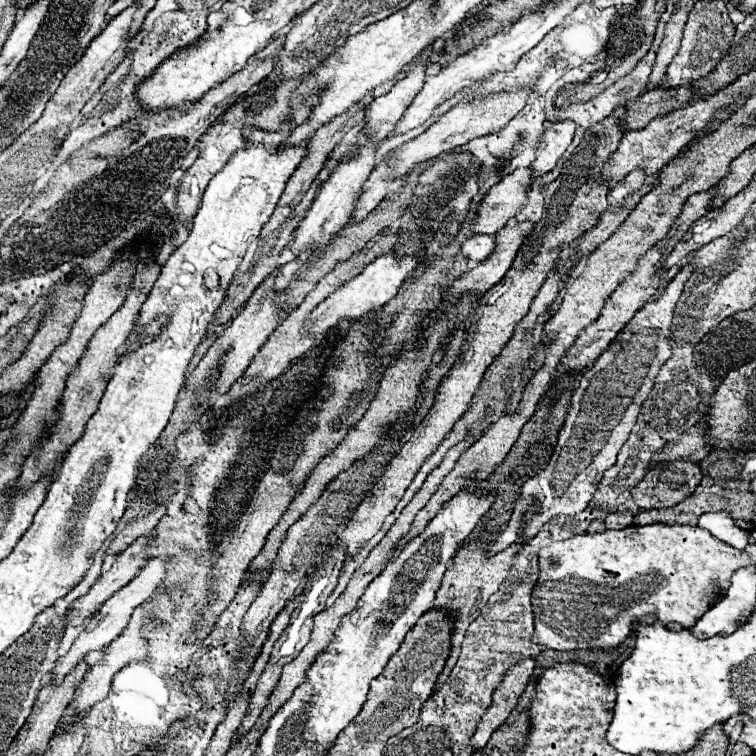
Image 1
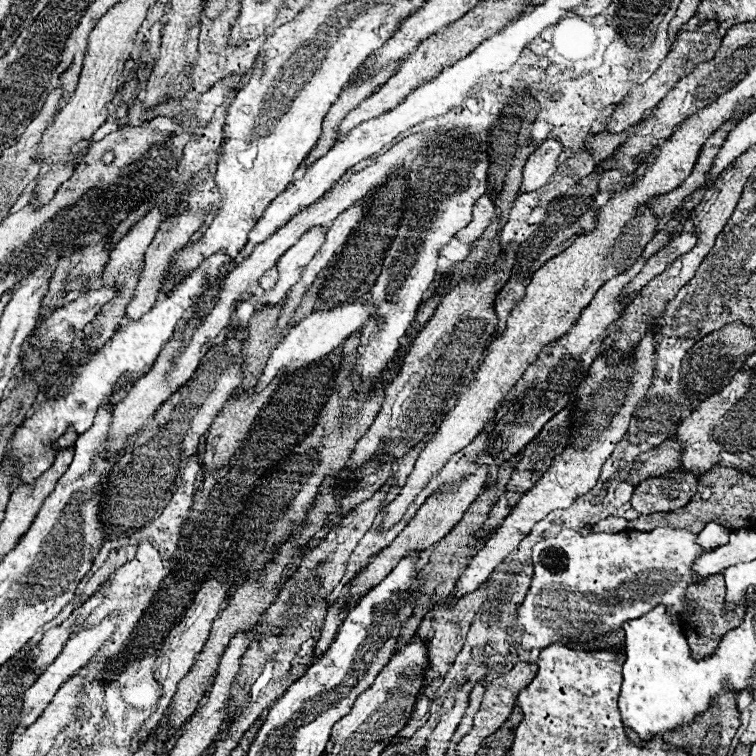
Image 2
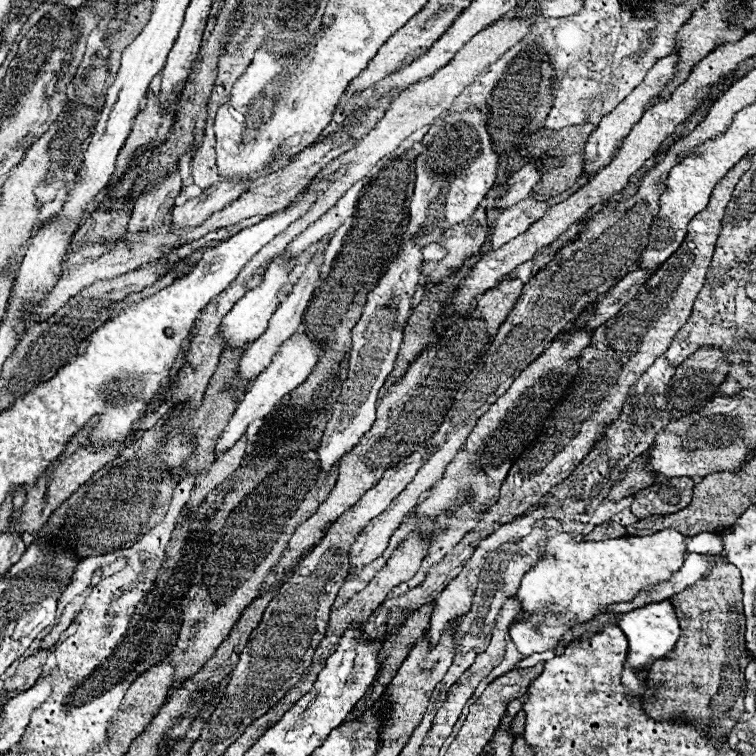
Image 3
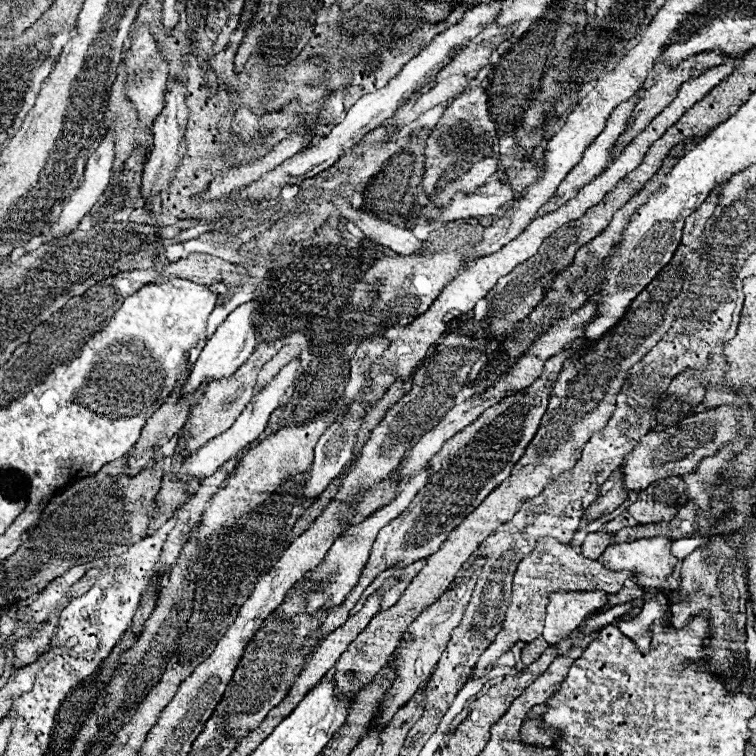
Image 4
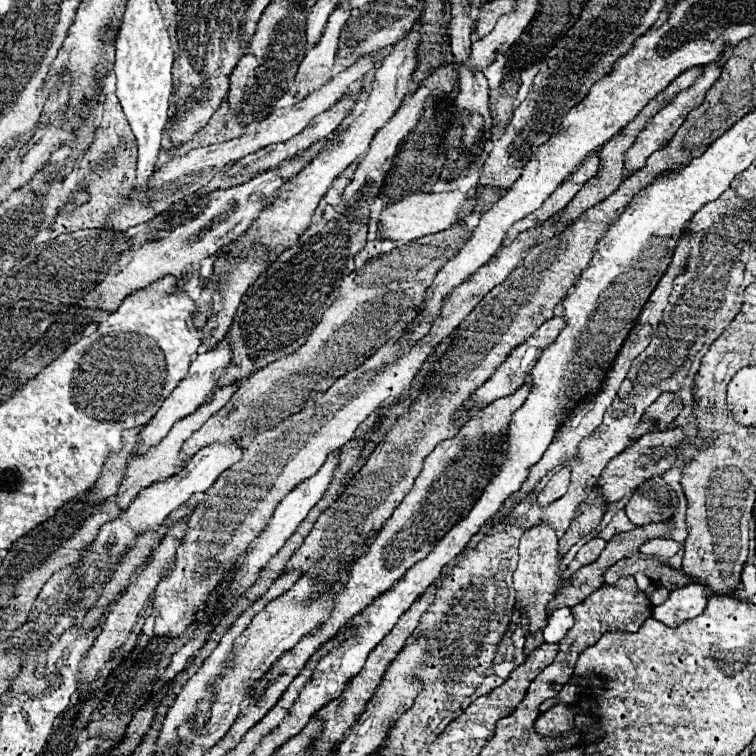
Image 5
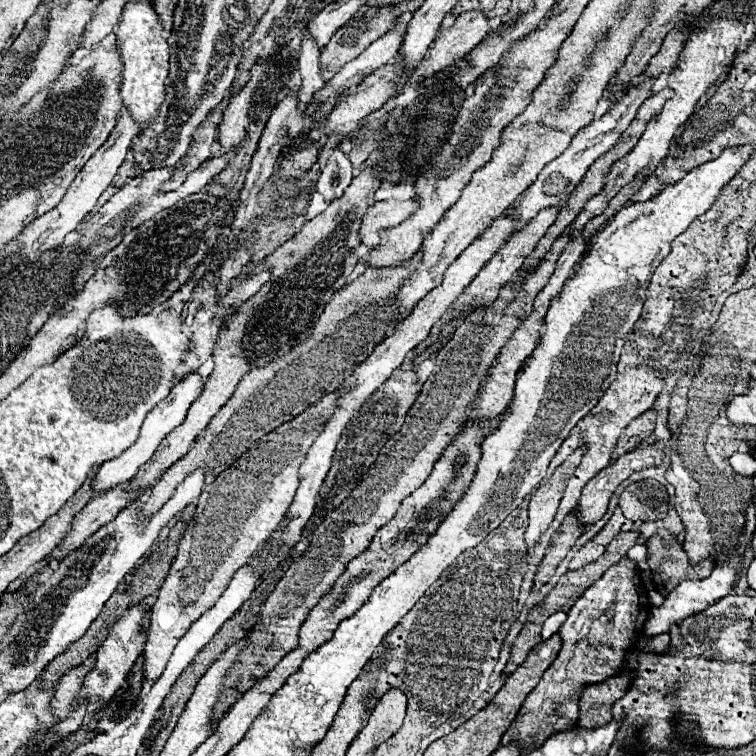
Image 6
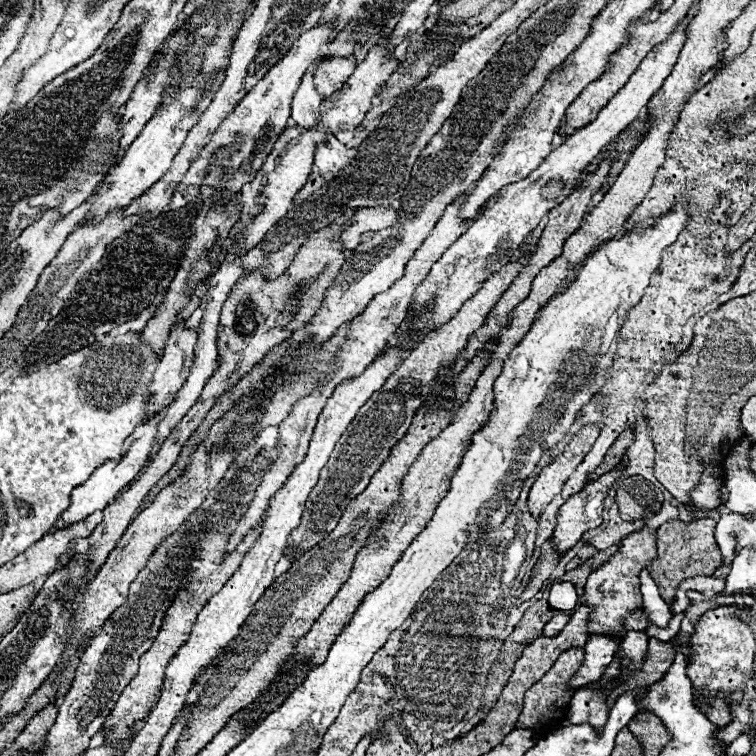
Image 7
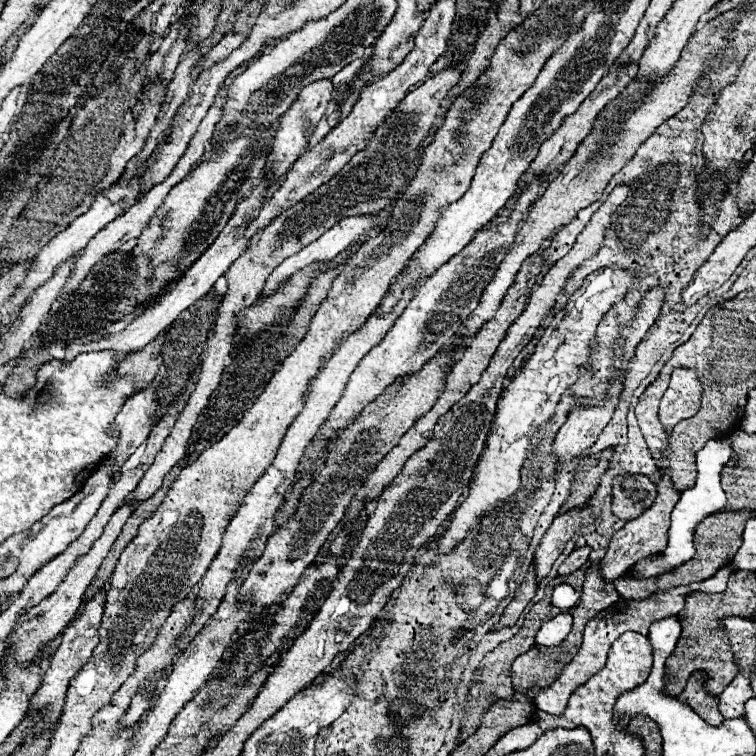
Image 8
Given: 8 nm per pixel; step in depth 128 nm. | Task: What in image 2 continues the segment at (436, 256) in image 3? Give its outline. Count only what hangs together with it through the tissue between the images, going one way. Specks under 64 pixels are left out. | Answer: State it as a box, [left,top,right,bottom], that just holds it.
[440,238,472,262]

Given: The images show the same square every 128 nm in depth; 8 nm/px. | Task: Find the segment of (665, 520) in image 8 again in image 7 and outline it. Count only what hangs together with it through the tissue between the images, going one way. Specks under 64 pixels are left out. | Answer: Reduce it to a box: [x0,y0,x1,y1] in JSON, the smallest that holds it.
[584,530,656,646]

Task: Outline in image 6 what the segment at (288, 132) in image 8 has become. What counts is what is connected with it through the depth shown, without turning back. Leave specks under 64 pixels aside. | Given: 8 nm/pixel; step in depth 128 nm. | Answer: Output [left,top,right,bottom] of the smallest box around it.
[320,6,398,80]

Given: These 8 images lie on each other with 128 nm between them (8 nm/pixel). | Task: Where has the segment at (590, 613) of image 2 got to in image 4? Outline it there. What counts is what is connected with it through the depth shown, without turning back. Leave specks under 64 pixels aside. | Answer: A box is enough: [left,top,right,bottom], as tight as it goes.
[544,536,680,644]

